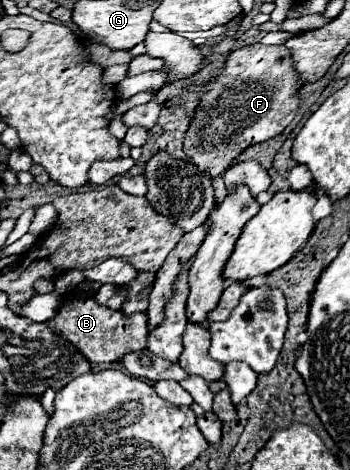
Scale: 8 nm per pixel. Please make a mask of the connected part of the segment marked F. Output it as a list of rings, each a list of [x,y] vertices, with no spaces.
[[[254,43],[234,49],[226,57],[222,67],[212,75],[212,79],[200,91],[200,103],[186,131],[182,151],[186,153],[190,163],[194,163],[202,173],[208,173],[210,177],[222,175],[226,169],[232,167],[234,159],[240,153],[244,153],[244,149],[280,135],[290,125],[300,103],[298,91],[300,91],[300,77],[292,67],[290,49],[286,45]]]

